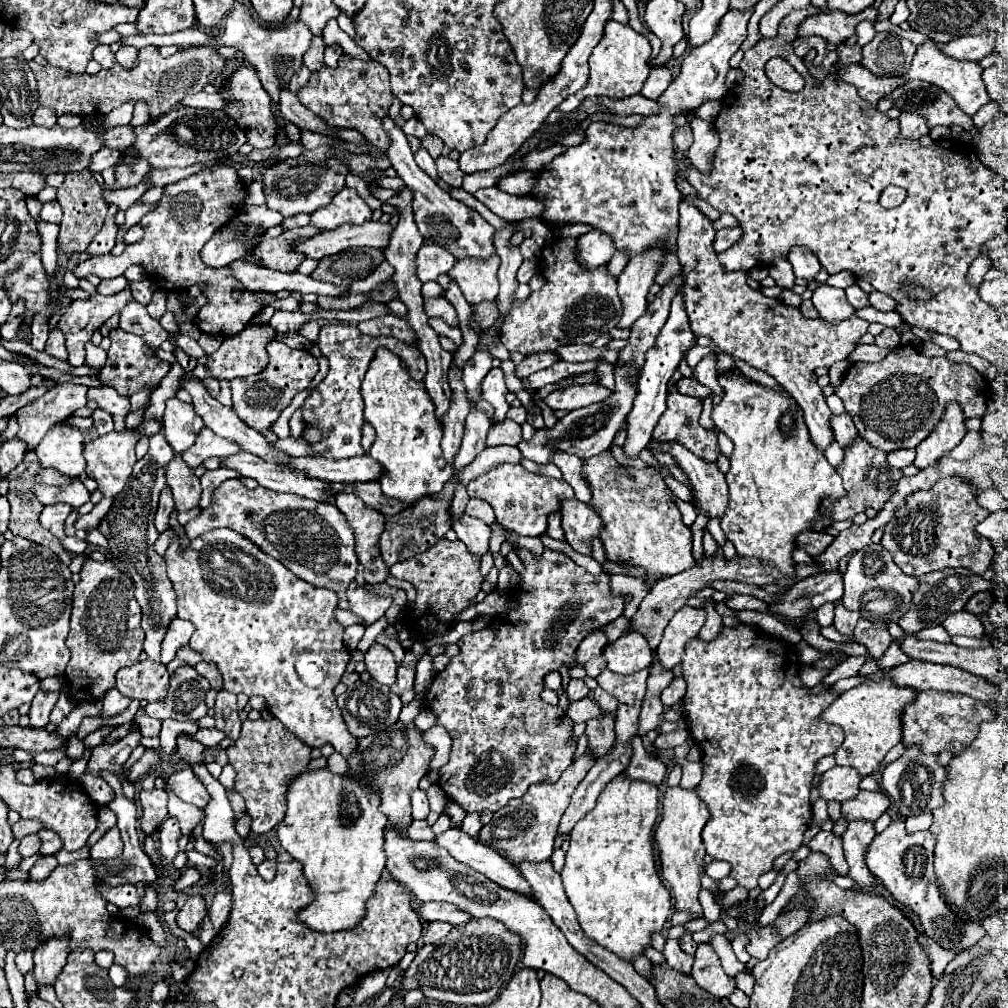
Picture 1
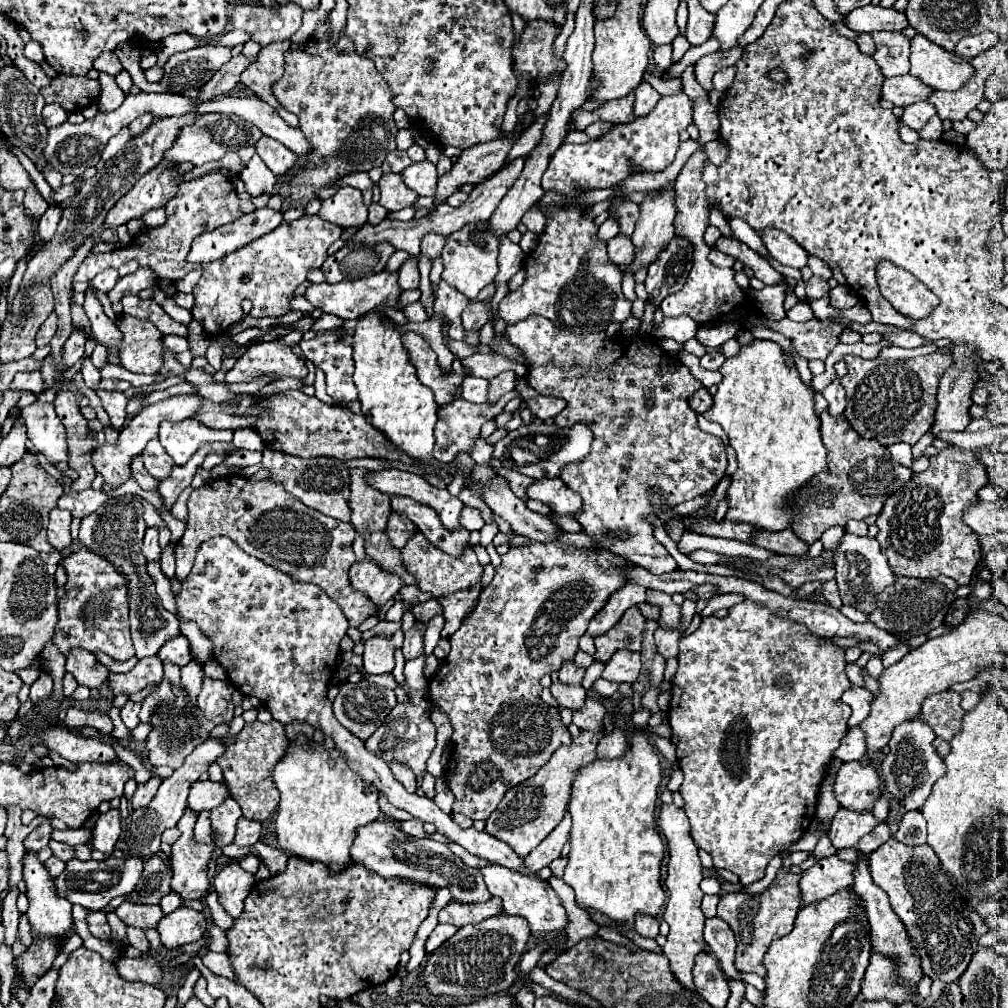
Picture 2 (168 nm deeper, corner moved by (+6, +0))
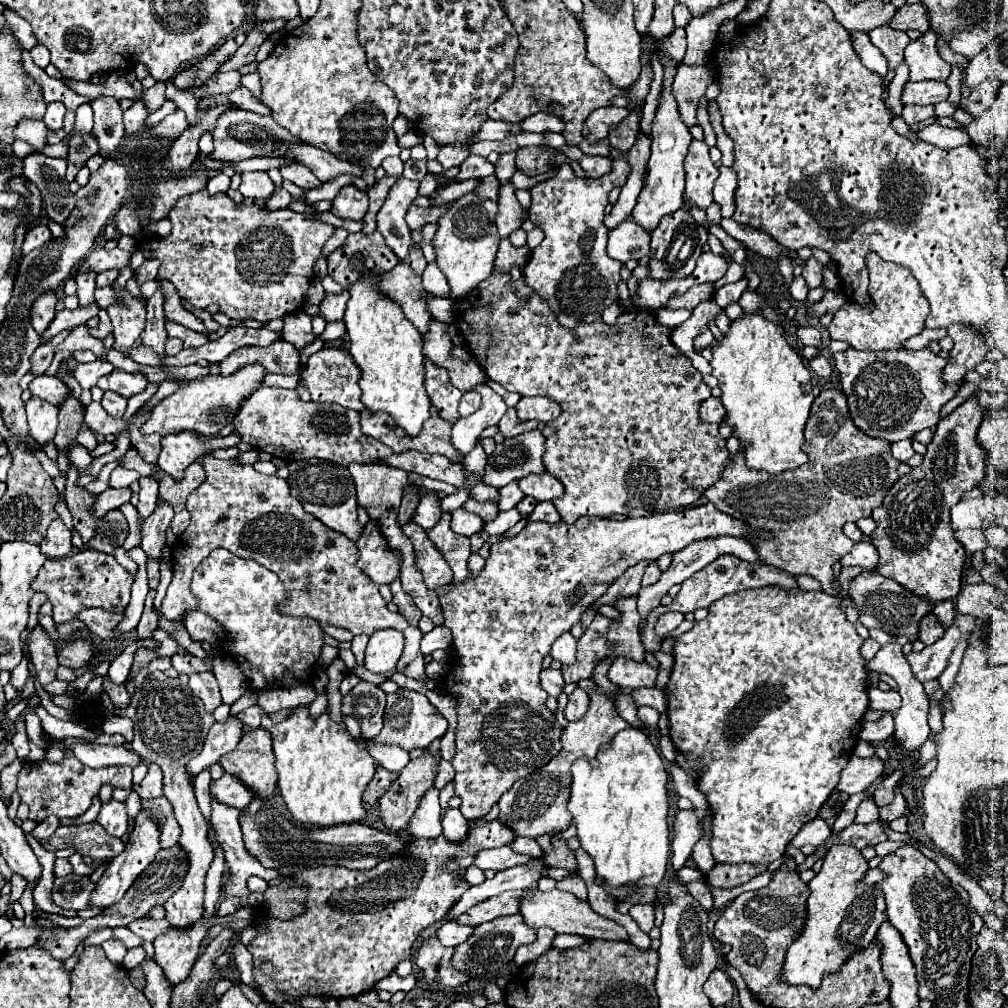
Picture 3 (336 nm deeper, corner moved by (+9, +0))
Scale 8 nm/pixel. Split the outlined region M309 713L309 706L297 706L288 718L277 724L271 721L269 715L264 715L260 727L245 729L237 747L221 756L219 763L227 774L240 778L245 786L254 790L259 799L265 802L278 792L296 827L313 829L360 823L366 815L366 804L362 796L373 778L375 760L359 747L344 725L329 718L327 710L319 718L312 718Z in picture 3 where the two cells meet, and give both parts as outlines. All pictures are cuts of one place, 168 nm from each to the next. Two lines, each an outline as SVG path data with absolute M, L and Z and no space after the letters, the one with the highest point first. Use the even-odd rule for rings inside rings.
M300 705L282 722L275 724L269 715L264 715L260 725L271 734L275 767L278 772L277 792L285 802L286 812L296 827L307 829L360 823L366 815L366 804L362 796L373 778L376 769L375 760L365 749L359 747L344 725L337 724L329 718L327 710L319 718L312 718L309 713L309 706Z
M264 728L245 729L237 747L221 756L219 763L227 774L233 774L236 778L240 778L245 786L254 790L259 799L268 802L274 794L277 794L278 772L275 767L272 738Z

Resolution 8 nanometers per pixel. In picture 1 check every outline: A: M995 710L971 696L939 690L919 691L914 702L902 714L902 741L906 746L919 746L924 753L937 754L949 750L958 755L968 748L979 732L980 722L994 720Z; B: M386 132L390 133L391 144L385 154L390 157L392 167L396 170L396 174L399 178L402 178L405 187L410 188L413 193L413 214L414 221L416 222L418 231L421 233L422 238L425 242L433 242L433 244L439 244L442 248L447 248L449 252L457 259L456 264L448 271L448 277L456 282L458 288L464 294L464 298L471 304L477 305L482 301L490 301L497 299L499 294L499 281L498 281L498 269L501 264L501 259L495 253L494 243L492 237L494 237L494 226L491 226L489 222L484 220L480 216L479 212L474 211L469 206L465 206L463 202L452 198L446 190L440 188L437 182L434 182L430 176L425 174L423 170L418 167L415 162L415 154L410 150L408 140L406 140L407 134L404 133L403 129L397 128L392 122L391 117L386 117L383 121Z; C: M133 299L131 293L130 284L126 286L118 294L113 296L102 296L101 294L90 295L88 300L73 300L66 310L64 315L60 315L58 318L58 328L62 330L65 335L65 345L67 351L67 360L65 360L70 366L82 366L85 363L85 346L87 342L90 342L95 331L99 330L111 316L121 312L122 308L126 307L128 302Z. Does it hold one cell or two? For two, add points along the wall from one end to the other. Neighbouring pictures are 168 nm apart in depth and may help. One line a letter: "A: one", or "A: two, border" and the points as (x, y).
A: one
B: two, border (494, 253), (484, 258), (468, 256), (457, 259)
C: one

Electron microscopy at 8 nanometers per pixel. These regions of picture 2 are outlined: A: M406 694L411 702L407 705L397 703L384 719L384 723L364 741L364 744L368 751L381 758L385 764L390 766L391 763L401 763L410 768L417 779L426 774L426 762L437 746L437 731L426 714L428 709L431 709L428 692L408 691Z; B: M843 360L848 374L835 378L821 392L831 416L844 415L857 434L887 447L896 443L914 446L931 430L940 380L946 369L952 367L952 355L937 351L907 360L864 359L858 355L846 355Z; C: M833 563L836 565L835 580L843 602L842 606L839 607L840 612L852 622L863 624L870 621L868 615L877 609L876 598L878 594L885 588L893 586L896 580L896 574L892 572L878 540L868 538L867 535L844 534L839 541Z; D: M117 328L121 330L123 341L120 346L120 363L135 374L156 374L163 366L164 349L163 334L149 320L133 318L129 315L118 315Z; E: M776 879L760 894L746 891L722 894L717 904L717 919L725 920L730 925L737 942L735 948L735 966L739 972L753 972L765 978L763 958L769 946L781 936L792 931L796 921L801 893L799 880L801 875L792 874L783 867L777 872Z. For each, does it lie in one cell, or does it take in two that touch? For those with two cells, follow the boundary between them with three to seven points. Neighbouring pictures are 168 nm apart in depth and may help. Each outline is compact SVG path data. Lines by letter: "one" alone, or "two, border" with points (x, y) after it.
A: one
B: two, border (839, 377), (839, 384), (844, 390), (846, 403), (843, 414)
C: two, border (843, 604), (851, 605), (867, 615)
D: one
E: one

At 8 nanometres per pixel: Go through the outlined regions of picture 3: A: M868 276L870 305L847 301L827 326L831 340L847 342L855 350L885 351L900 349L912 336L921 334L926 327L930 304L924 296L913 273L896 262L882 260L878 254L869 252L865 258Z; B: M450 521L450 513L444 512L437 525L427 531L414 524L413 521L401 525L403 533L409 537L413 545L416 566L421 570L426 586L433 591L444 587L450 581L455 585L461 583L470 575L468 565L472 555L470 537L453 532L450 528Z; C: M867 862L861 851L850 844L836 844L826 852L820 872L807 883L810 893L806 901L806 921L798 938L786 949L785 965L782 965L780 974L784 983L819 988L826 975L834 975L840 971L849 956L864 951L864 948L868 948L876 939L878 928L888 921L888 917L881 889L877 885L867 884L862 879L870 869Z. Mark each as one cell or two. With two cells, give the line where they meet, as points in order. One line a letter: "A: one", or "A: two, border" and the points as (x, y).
A: one
B: two, border (426, 531), (426, 535), (449, 566), (452, 572), (452, 581)
C: one

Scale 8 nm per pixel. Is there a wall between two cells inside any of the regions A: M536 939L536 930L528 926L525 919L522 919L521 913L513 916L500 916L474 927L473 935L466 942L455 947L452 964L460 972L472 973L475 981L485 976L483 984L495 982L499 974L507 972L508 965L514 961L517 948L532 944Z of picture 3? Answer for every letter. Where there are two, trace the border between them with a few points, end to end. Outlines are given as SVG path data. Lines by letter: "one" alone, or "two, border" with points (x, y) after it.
A: one

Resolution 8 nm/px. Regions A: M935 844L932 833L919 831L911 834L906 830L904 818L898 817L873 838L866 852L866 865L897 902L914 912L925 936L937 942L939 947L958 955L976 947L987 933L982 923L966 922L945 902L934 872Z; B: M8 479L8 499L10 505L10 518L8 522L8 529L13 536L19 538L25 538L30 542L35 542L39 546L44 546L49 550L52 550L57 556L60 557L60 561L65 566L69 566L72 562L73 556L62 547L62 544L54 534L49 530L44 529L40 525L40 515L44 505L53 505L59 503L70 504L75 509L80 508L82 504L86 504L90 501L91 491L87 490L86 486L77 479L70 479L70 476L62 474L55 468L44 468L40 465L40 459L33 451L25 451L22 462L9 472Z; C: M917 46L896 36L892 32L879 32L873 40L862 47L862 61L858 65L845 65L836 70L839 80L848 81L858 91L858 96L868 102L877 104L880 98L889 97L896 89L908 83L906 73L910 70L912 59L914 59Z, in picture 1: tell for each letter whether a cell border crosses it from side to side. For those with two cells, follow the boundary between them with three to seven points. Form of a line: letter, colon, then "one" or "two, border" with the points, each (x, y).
A: one
B: two, border (71, 481), (62, 485), (39, 483), (34, 488), (34, 494), (43, 505)
C: two, border (860, 64), (878, 75), (901, 75), (905, 77)

